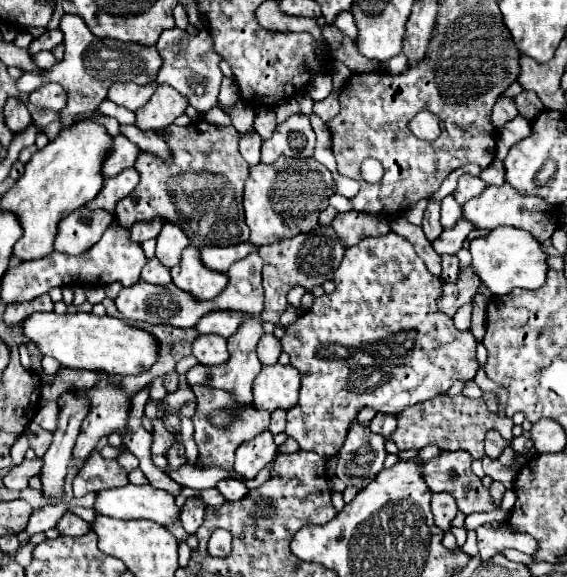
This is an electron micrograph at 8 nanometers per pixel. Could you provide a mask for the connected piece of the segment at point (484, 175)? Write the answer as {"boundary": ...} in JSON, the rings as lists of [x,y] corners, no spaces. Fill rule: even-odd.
{"boundary":[[[495,159],[495,163],[491,163],[491,167],[487,167],[487,169],[481,171],[481,179],[487,185],[503,185],[505,183],[505,167],[503,167],[503,161]]]}

